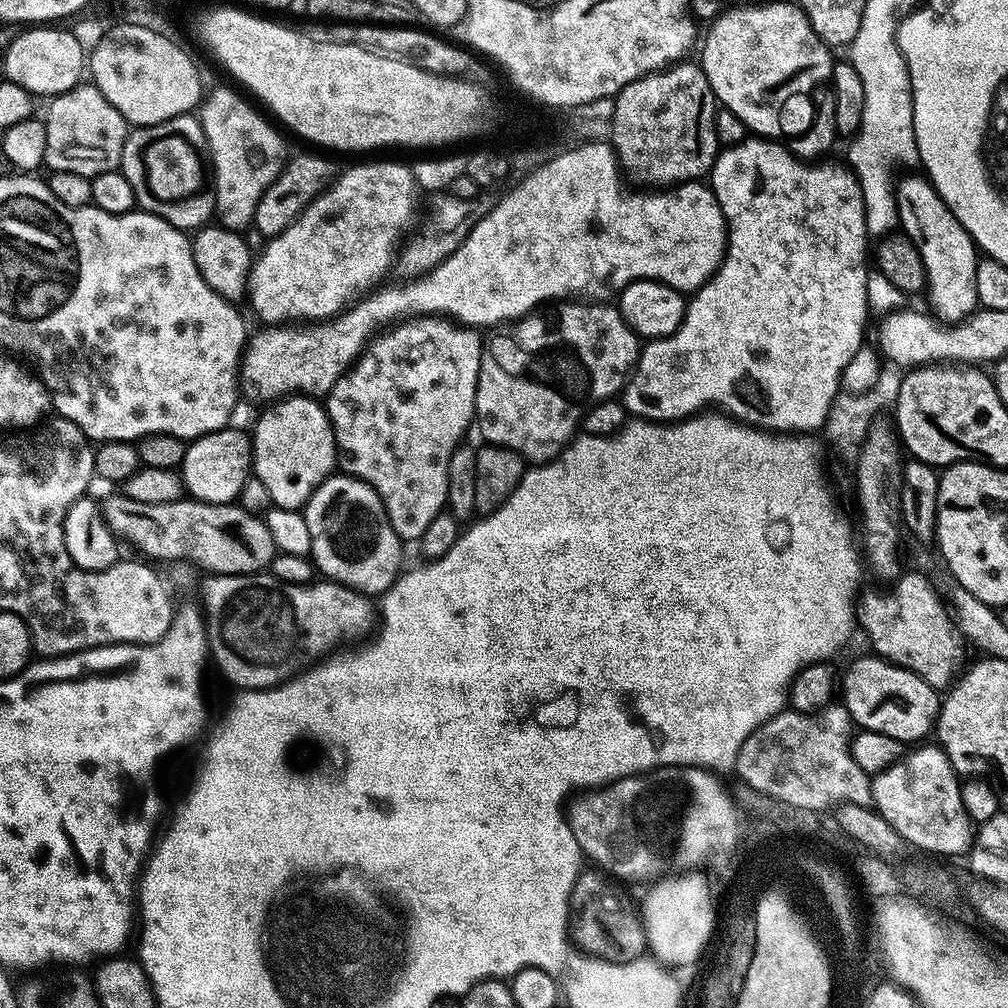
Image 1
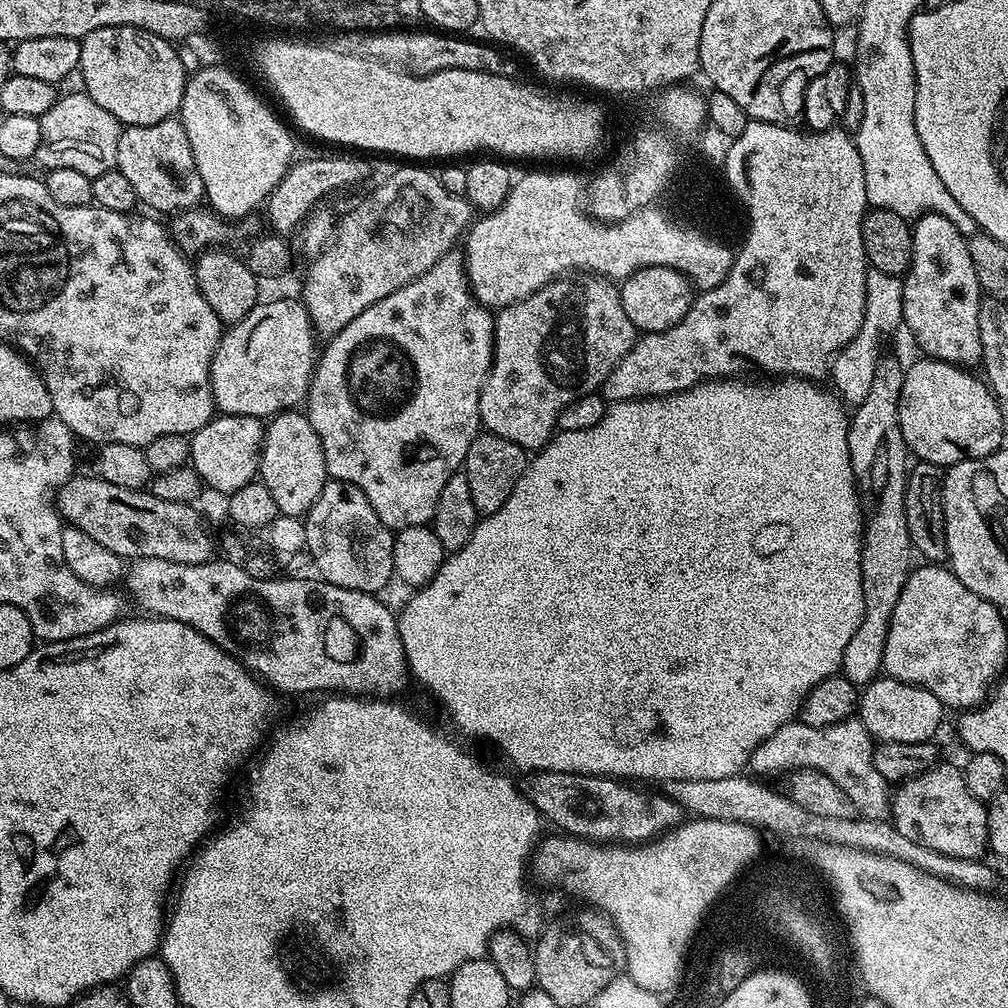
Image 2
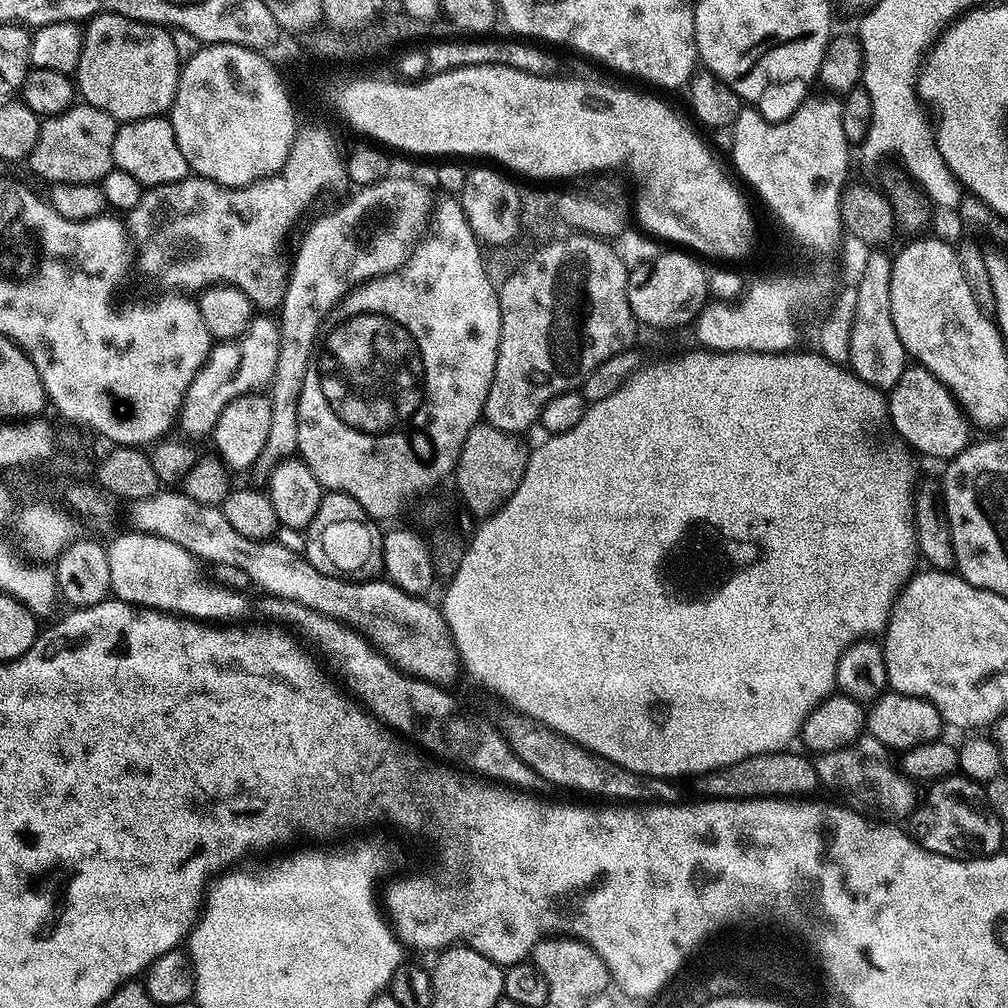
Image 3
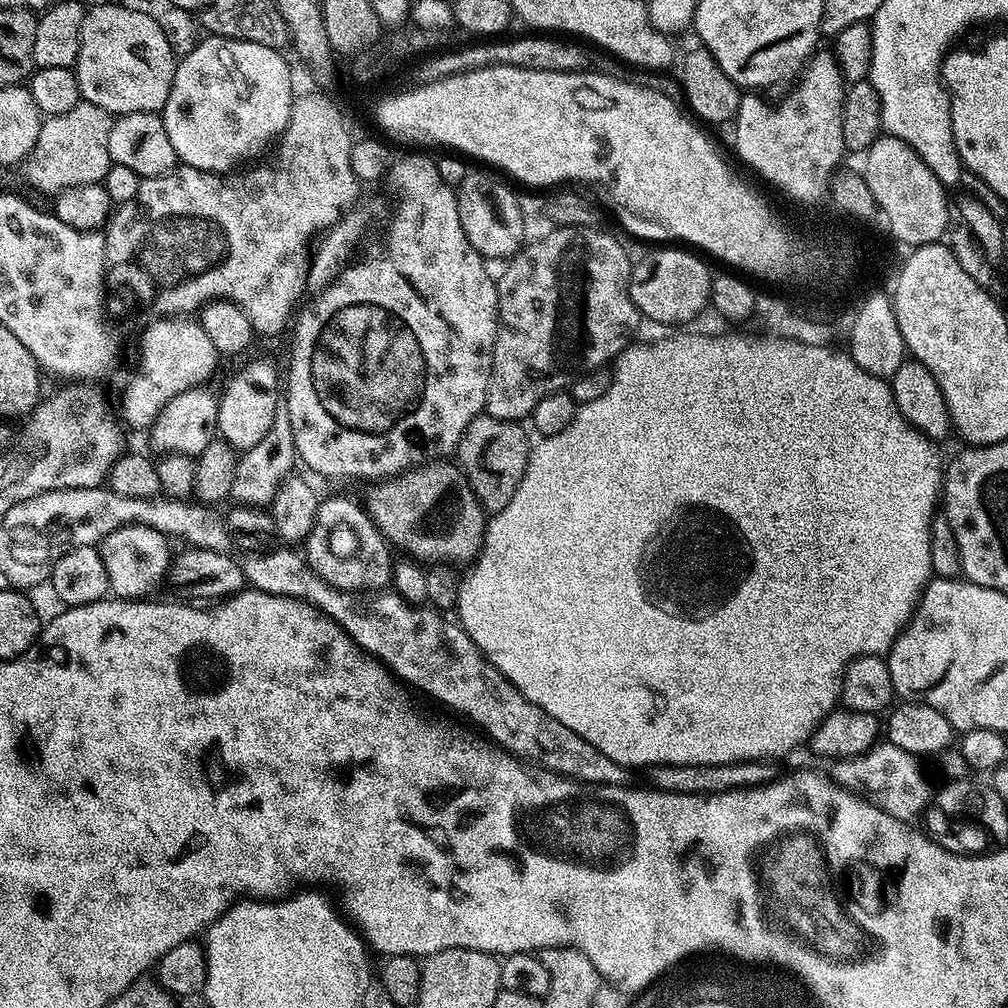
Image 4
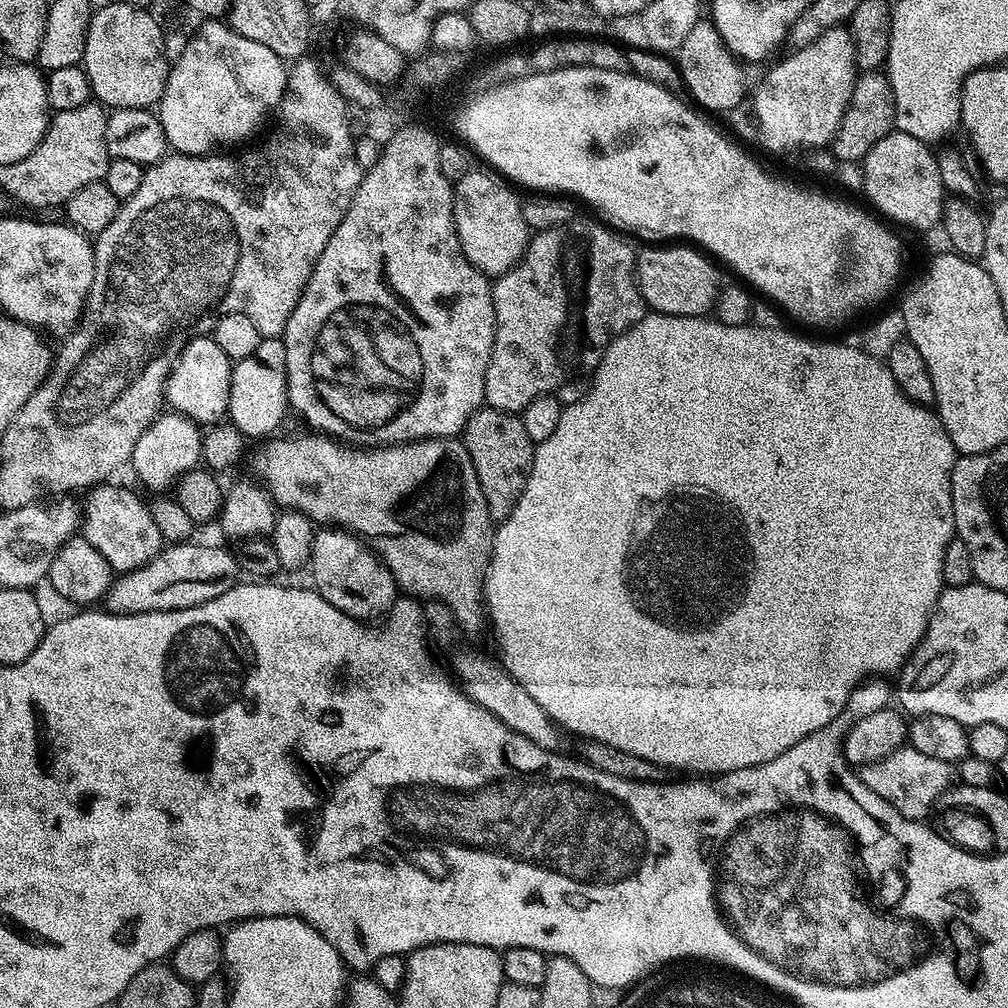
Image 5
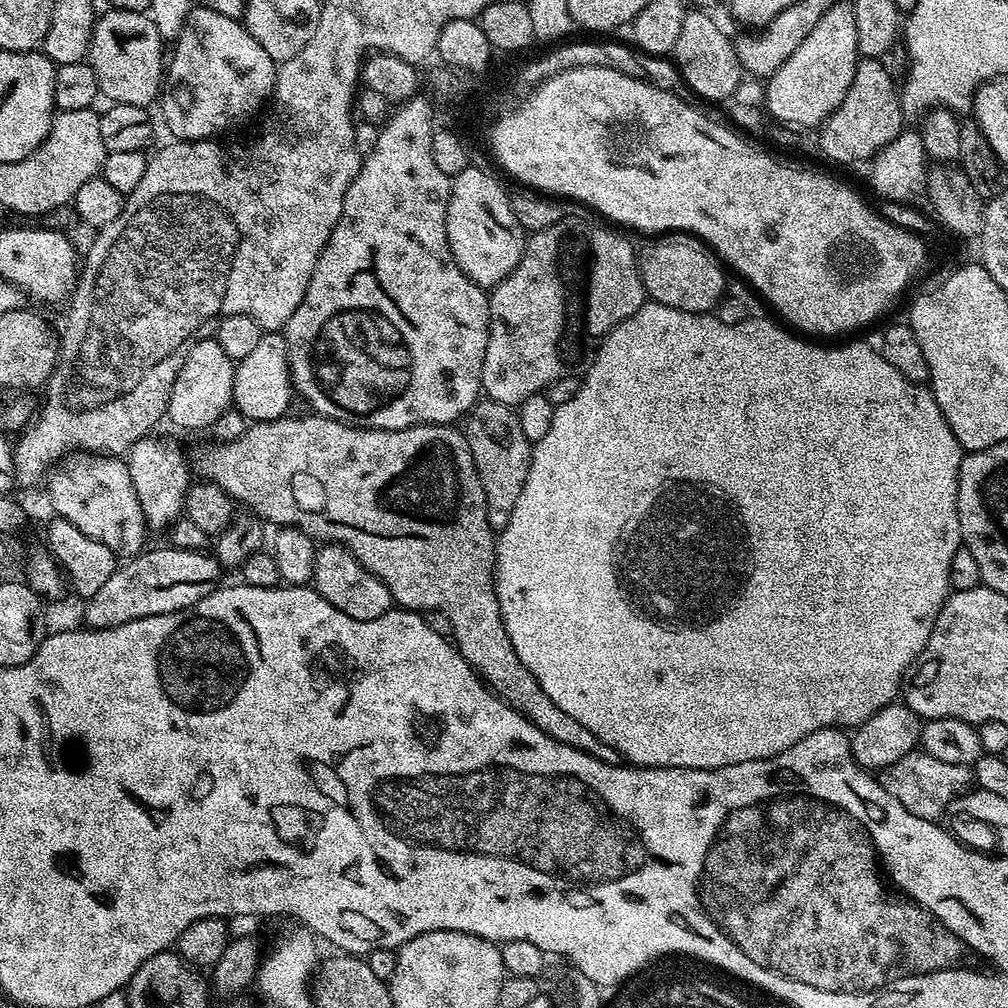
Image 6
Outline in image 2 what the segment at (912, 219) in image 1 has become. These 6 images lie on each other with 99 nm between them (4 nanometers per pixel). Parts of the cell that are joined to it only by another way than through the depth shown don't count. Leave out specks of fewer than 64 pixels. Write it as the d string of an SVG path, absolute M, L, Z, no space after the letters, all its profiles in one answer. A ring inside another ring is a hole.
M926 212L911 225L912 264L903 277L903 323L914 332L925 357L961 366L979 365L982 342L978 334L978 310L982 291L967 250L968 241L958 226L942 214Z

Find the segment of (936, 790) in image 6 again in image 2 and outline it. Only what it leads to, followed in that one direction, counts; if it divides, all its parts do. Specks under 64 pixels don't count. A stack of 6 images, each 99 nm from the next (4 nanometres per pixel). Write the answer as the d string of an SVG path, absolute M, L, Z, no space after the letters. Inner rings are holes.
M859 718L838 721L825 728L789 722L774 730L748 759L747 767L757 777L772 778L779 772L791 774L797 768L813 768L846 790L857 813L865 820L888 820L892 815L893 785L874 766L874 737Z

